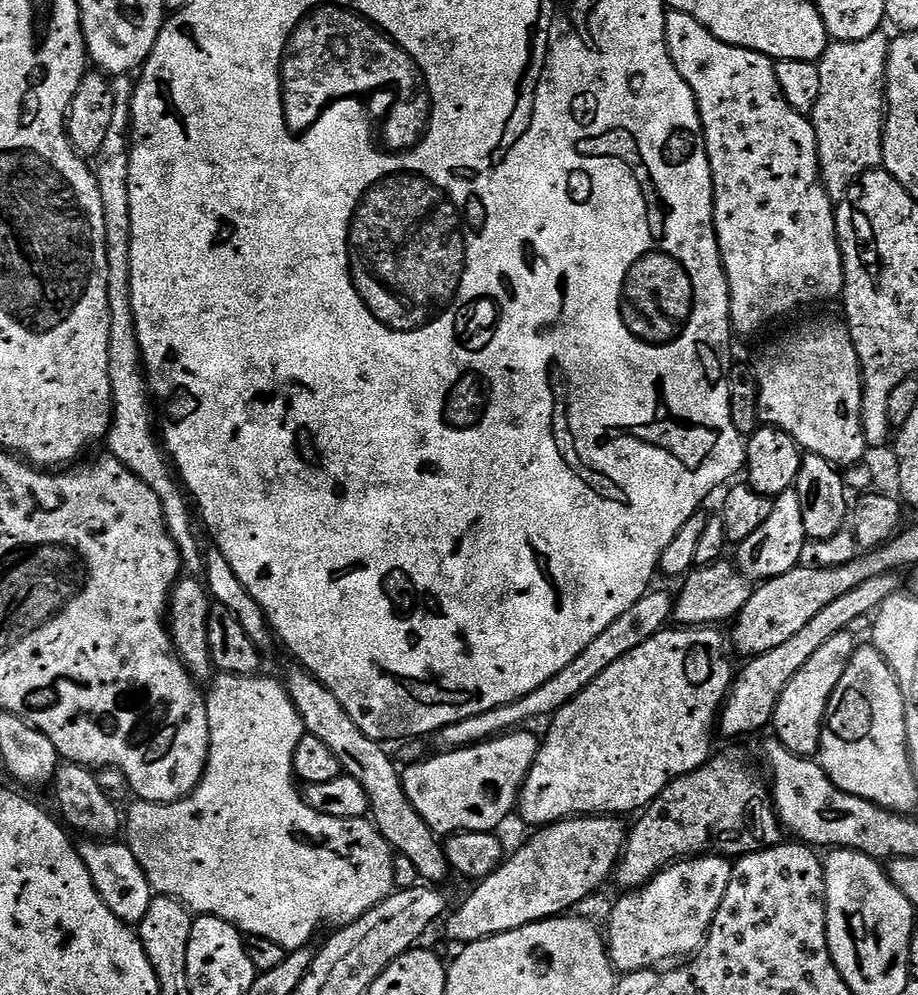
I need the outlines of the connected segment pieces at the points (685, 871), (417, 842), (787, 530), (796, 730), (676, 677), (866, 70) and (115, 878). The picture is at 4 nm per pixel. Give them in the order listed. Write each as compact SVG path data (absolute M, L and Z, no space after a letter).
M701 854L691 858L680 858L661 868L651 880L639 890L628 890L624 897L612 908L606 927L606 943L608 956L612 959L612 967L617 973L627 974L641 972L643 968L664 966L667 960L675 956L691 957L700 951L712 929L714 918L718 914L718 906L722 906L722 898L726 898L726 886L730 886L732 877L731 859L724 856Z
M303 666L295 667L288 672L286 687L288 693L292 696L298 714L302 718L305 733L314 738L322 738L322 742L326 742L326 746L330 746L330 750L334 750L341 769L347 775L358 778L358 782L362 782L362 790L366 790L368 795L371 823L375 824L382 834L382 838L386 838L399 855L405 856L414 864L419 879L424 882L440 882L436 880L446 879L447 876L450 876L450 869L443 843L438 839L436 833L430 830L430 826L426 826L422 814L418 814L418 810L414 810L410 798L406 798L401 769L399 767L396 769L397 761L395 759L392 761L388 757L388 752L384 749L387 747L381 741L372 740L366 734L362 734L362 730L358 730L356 720L350 718L350 714L342 706L342 702L338 702L338 698L334 698L334 694L325 684L321 684L307 668Z
M794 490L784 492L772 501L770 518L746 538L736 549L735 563L741 572L753 582L772 580L776 576L786 574L800 564L800 555L804 549L806 537L802 526L802 502L798 502L798 494Z
M851 631L839 632L834 634L834 638L822 642L822 647L814 650L810 662L806 662L806 666L802 666L798 674L790 678L786 690L782 690L782 698L778 698L771 727L776 728L775 739L795 756L812 758L819 753L828 703L838 682L842 682L842 674L846 674L846 666L850 666L850 658L858 647L858 641L852 635Z
M668 626L664 631L654 634L642 646L630 650L618 662L614 662L590 686L586 686L576 697L568 704L563 704L557 708L555 716L551 717L548 728L548 737L543 737L540 752L533 762L531 770L528 771L528 777L524 780L524 787L520 790L518 801L518 816L521 816L528 824L535 826L547 826L556 823L557 820L565 818L583 818L586 816L615 816L623 817L623 812L639 813L648 807L652 801L670 786L679 776L689 776L694 770L698 770L704 764L708 763L710 753L713 751L712 740L708 735L714 732L718 724L718 717L721 707L728 698L728 691L732 689L734 679L734 667L731 660L734 657L734 648L730 643L729 637L720 633L721 629L716 626L705 626L702 628L685 628L683 626Z
M881 30L858 42L829 43L818 63L822 74L822 94L818 94L818 106L811 114L814 134L818 142L820 179L828 197L834 202L844 199L852 183L862 174L879 169L884 162L884 121L886 119L886 77L888 75L888 49L890 36Z
M88 838L83 843L79 845L80 857L86 870L90 870L90 882L94 882L110 914L114 914L114 918L118 918L123 924L139 926L142 918L146 918L146 910L150 910L150 902L154 893L138 858L134 858L134 854L124 842Z

